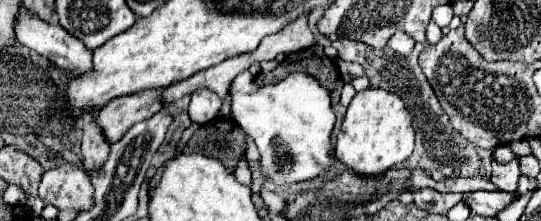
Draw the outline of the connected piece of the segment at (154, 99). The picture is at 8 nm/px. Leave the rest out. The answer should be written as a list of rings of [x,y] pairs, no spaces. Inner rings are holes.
[[[149,88],[145,92],[135,92],[127,96],[119,96],[105,104],[99,112],[99,126],[103,128],[105,138],[113,144],[117,142],[133,124],[141,120],[149,120],[157,114],[161,104],[161,94],[165,88]]]

